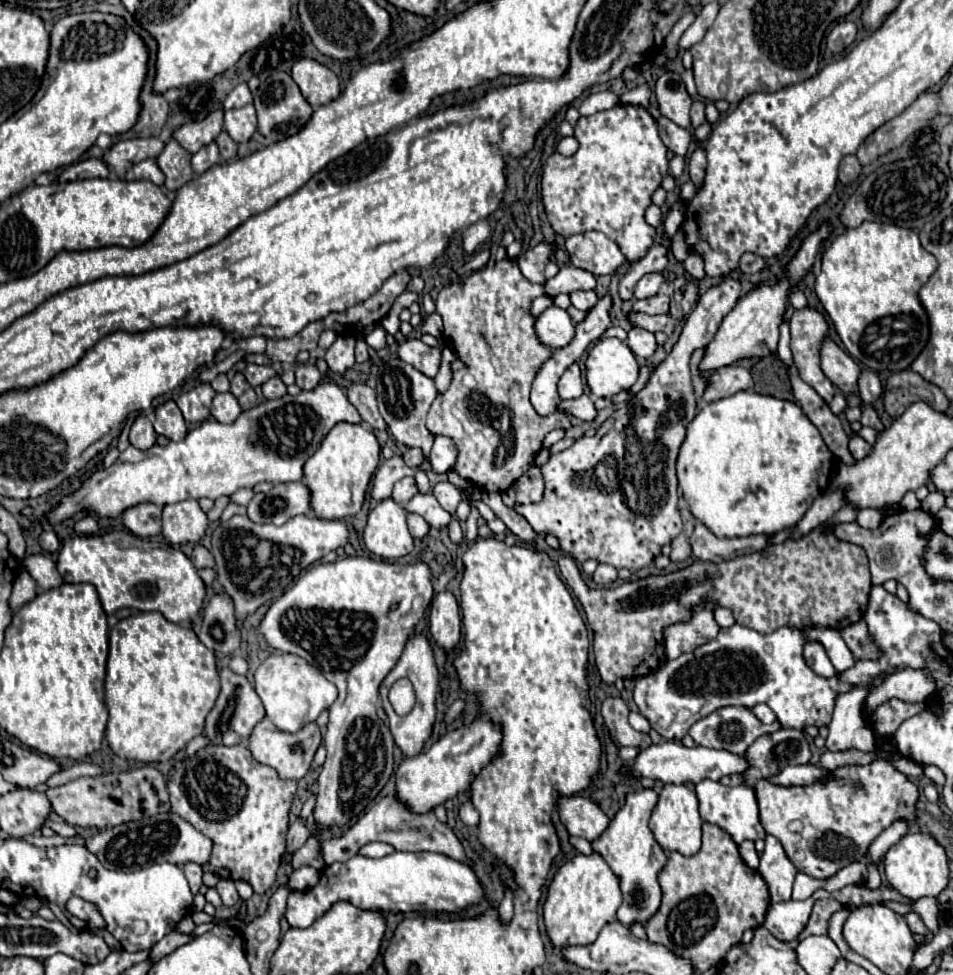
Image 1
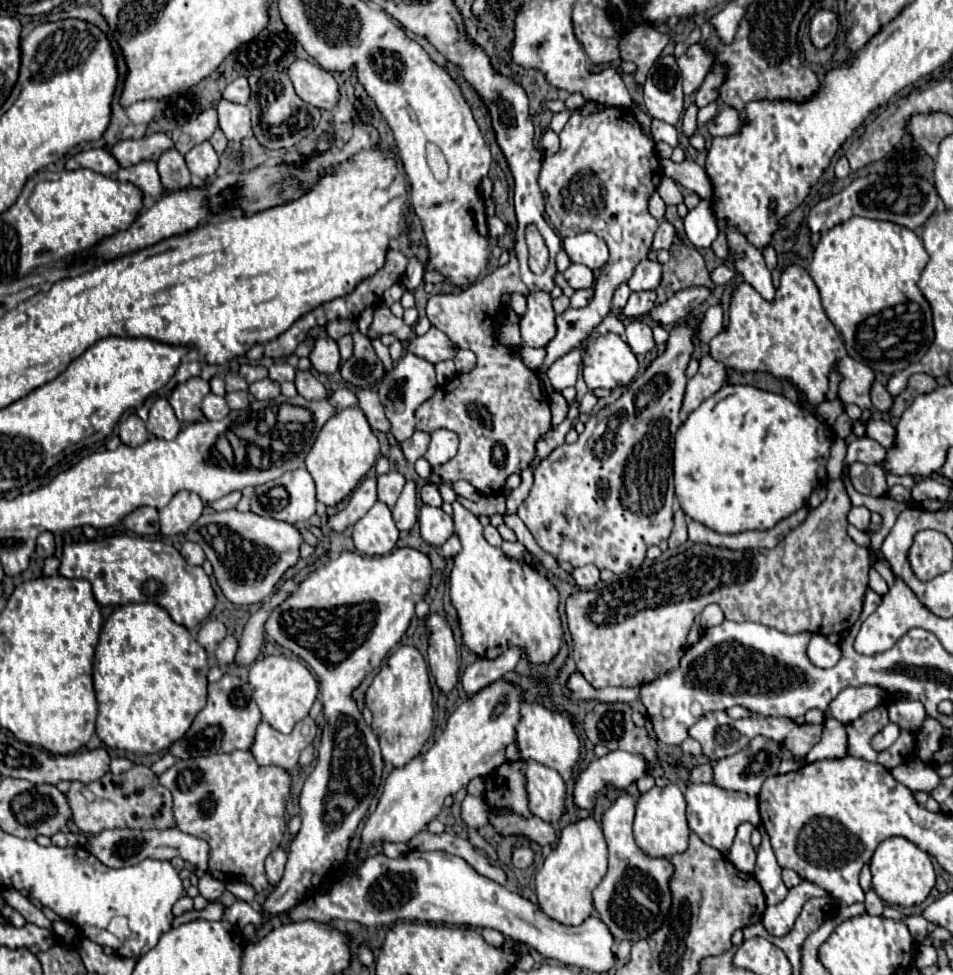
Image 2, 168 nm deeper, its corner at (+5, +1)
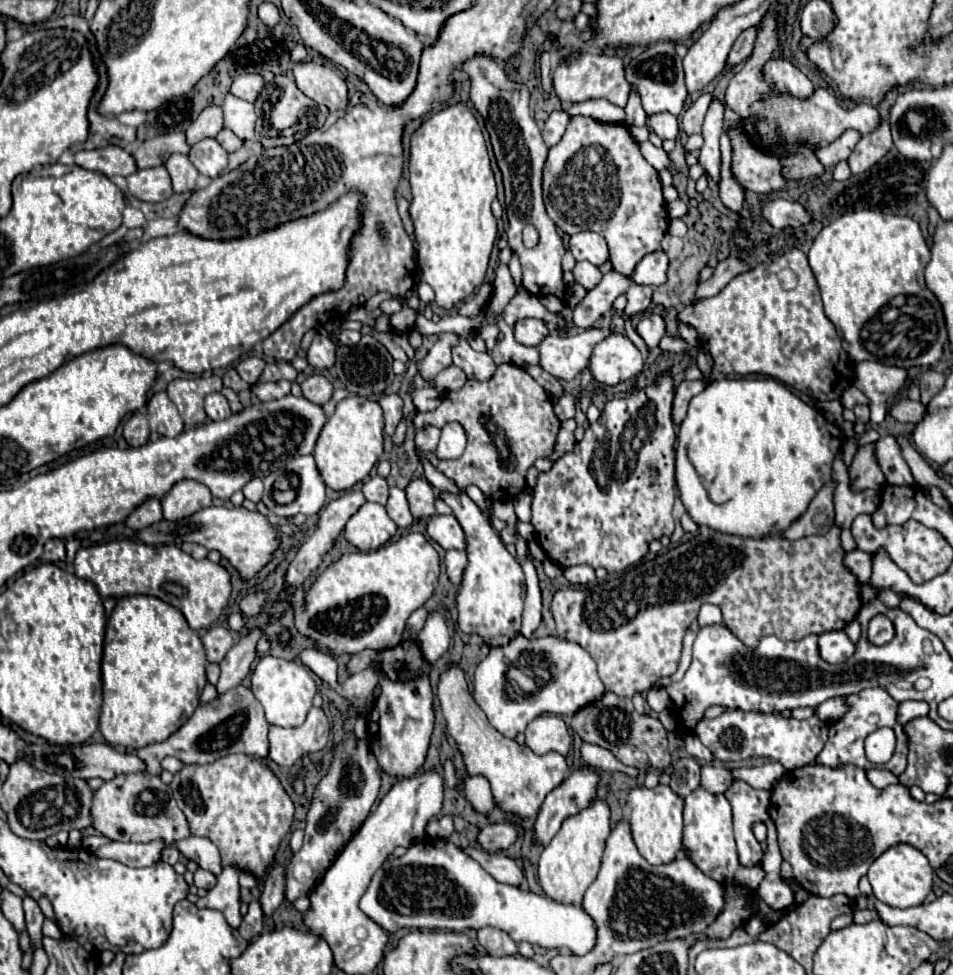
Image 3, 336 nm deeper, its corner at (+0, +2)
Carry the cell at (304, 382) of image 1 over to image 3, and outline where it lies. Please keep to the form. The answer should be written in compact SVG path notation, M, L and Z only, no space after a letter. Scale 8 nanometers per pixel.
M310 375L302 383L302 393L316 405L326 405L332 397L332 383L324 375Z

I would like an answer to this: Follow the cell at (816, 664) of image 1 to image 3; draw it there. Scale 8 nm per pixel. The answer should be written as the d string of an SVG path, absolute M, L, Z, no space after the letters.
M830 631L818 637L820 655L826 663L844 663L854 653L854 643L848 641L844 631Z

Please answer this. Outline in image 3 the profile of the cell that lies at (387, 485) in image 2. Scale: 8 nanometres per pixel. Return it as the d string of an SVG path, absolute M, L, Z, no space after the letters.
M370 477L366 479L364 487L362 487L362 493L366 495L368 501L376 501L380 505L384 505L388 501L388 481L384 477Z

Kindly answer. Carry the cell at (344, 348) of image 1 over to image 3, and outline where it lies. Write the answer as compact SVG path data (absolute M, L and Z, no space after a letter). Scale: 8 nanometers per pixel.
M316 335L306 353L306 359L316 369L330 369L336 363L336 345L328 337Z

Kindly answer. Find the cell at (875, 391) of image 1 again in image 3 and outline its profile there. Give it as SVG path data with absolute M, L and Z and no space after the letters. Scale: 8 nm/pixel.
M900 399L890 407L890 415L900 423L918 423L924 415L924 405L912 399Z

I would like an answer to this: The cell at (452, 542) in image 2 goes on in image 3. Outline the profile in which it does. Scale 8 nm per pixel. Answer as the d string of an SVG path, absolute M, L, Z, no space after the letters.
M450 549L450 551L446 551L444 563L446 563L446 569L448 569L450 581L452 581L454 585L458 585L458 583L460 583L460 577L462 577L462 571L464 571L464 567L466 567L466 563L468 563L466 553L464 553L464 551L456 551L456 549Z

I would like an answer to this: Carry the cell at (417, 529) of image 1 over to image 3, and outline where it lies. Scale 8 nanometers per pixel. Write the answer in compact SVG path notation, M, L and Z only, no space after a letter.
M390 487L390 497L388 497L388 503L386 503L386 511L388 511L390 519L400 529L408 529L412 525L412 521L414 521L408 499L406 499L406 493L400 487Z

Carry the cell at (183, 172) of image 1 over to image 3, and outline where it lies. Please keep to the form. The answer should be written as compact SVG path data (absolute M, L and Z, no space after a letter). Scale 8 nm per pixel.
M180 153L170 155L168 161L166 161L166 169L168 169L170 177L172 177L172 187L174 187L176 193L196 189L198 171L196 171L196 167L190 163L190 159L186 155L180 155Z

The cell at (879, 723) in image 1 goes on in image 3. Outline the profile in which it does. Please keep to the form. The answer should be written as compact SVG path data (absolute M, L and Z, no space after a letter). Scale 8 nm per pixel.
M904 701L898 707L898 717L900 717L902 725L906 725L912 719L926 717L926 715L928 715L928 703L926 701Z

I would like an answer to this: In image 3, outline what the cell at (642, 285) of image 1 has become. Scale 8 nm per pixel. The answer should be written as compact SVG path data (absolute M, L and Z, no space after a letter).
M658 249L656 253L648 253L636 265L636 269L632 273L632 281L638 285L658 287L658 285L666 283L666 269L668 269L668 257L662 249Z

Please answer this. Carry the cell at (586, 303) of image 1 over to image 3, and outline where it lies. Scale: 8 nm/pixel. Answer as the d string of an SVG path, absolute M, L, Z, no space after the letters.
M610 271L602 277L602 281L586 293L586 297L574 307L572 321L576 327L590 329L596 319L600 319L606 311L612 309L612 303L618 295L626 293L630 287L628 277L620 277L620 273Z

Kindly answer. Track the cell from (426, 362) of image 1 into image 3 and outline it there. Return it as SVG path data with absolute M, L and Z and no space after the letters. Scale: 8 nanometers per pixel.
M456 337L456 343L452 345L452 363L466 371L468 379L488 379L494 373L494 361L488 353L474 351L466 337Z

